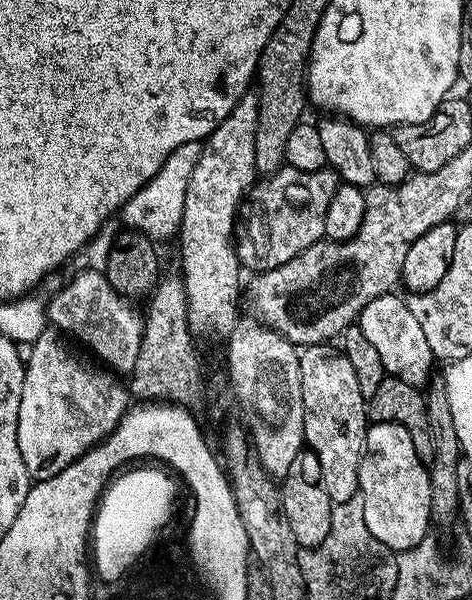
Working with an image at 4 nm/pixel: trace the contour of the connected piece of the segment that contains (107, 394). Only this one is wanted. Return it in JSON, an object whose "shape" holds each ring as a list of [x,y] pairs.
{"shape":[[[45,329],[31,344],[26,355],[24,380],[22,381],[22,401],[18,409],[18,453],[22,453],[22,465],[26,465],[29,480],[39,481],[62,473],[66,465],[78,461],[91,447],[98,444],[119,425],[130,406],[130,392],[123,382],[108,369],[95,371],[74,356],[68,355],[60,344],[61,336],[55,330]]]}

